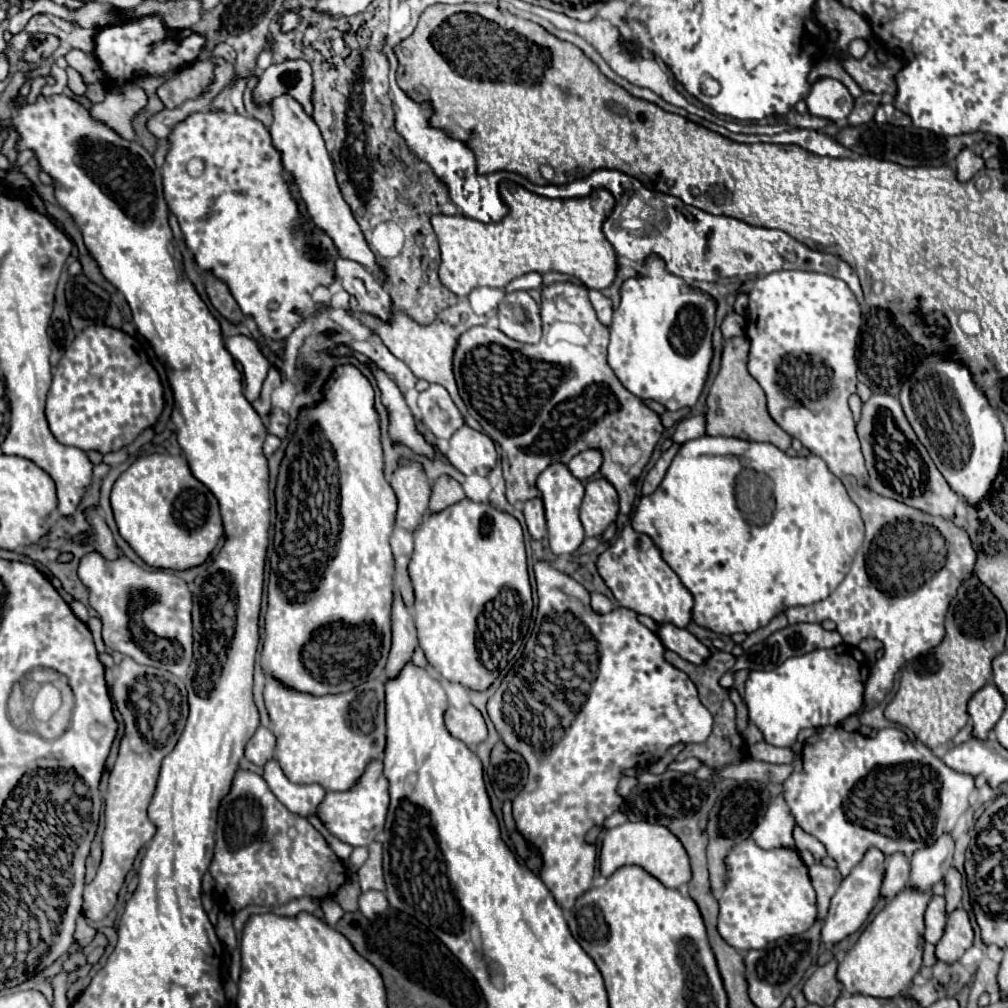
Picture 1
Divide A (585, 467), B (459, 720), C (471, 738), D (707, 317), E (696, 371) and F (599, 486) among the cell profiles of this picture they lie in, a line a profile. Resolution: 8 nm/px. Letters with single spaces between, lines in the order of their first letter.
A
B C
D E
F

